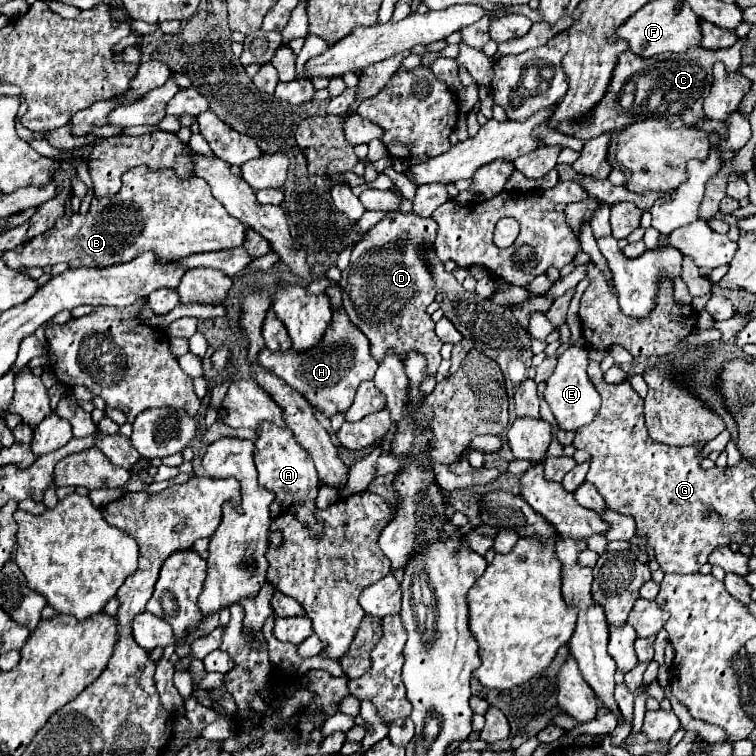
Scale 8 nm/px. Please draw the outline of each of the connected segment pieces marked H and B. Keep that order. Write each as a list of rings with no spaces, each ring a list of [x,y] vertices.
[[[344,309],[334,313],[334,321],[332,327],[328,329],[328,335],[324,335],[324,343],[308,351],[308,355],[292,355],[292,351],[274,353],[268,347],[264,347],[258,351],[256,361],[272,375],[284,379],[292,389],[302,393],[310,403],[322,409],[328,417],[332,417],[338,411],[346,411],[352,405],[356,387],[364,379],[372,379],[378,363],[370,355],[368,339],[364,339],[362,331],[350,323]]]
[[[134,167],[124,173],[122,189],[112,197],[94,197],[96,215],[74,213],[60,219],[50,231],[30,239],[28,243],[4,251],[4,263],[24,273],[26,267],[46,267],[68,263],[70,267],[112,267],[136,259],[144,251],[154,251],[164,263],[178,261],[194,253],[234,249],[244,243],[248,225],[240,223],[216,203],[208,183],[200,177],[178,179],[174,171]]]

